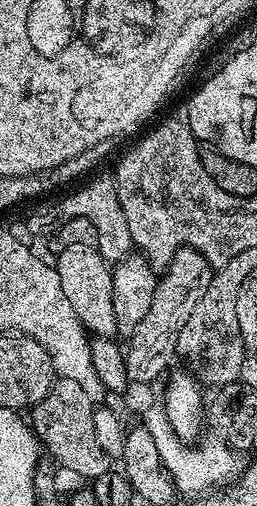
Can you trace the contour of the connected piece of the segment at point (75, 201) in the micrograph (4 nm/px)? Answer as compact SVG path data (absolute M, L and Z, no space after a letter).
M93 177L89 186L81 185L81 190L73 189L73 194L65 193L61 202L52 202L49 206L37 205L32 215L26 218L28 231L37 239L55 235L58 228L62 228L62 224L66 224L66 220L74 220L75 218L85 218L90 220L90 224L94 224L94 228L98 228L98 240L96 241L96 249L100 255L104 257L109 264L119 264L133 253L132 237L130 236L130 227L126 224L126 216L122 212L122 204L118 202L118 192L116 191L116 183L111 177L96 178Z

